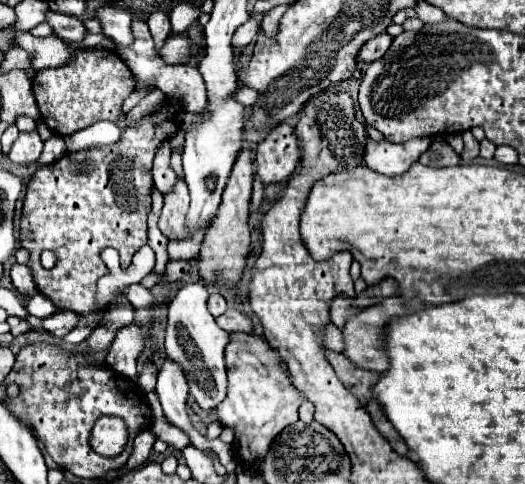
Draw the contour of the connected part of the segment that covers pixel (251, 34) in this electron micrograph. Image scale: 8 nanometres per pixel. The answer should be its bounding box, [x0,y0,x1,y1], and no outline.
[232,19,260,51]

